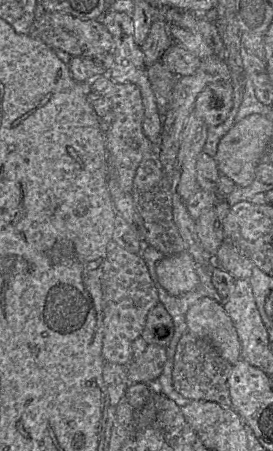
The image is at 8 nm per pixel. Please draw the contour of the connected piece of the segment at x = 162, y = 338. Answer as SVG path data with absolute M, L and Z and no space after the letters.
M161 303L152 307L146 317L141 337L147 344L156 344L167 348L174 335L174 322Z

